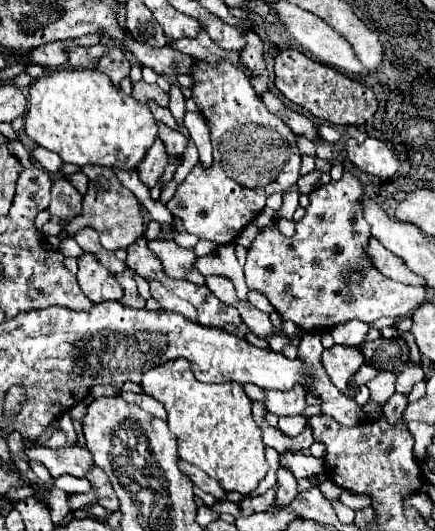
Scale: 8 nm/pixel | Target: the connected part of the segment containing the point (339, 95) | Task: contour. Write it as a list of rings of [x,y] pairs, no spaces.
[[[283,50],[275,58],[275,86],[281,90],[285,98],[299,104],[315,118],[327,120],[331,124],[361,126],[367,120],[371,120],[377,110],[377,98],[369,88],[321,62],[307,58],[299,50]]]

